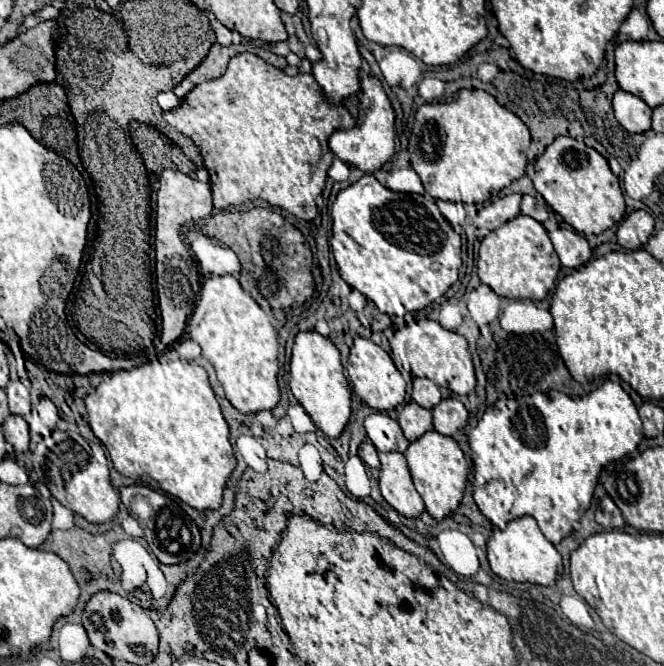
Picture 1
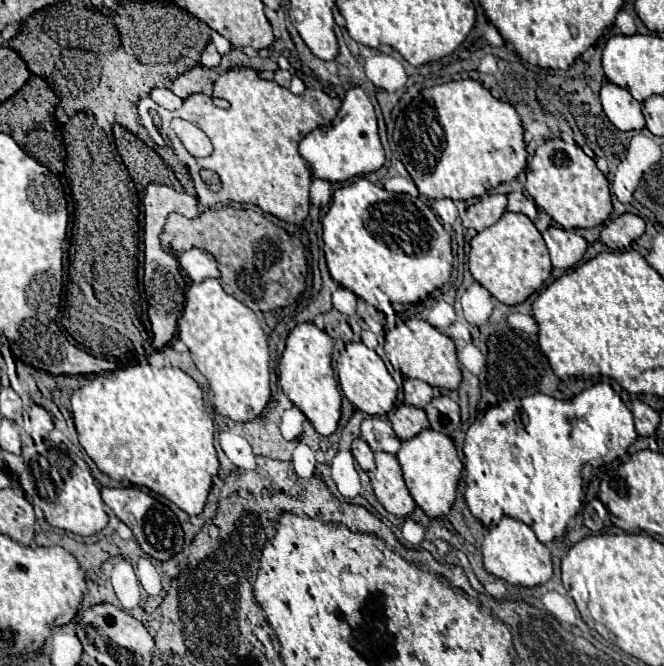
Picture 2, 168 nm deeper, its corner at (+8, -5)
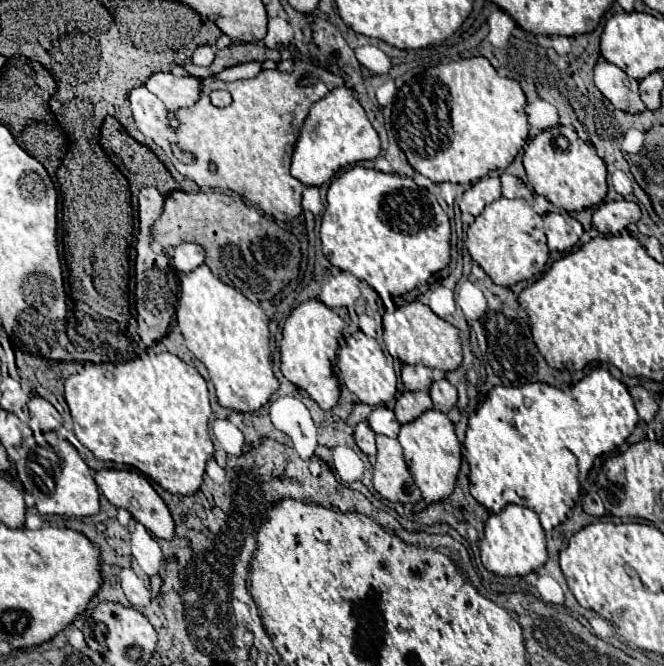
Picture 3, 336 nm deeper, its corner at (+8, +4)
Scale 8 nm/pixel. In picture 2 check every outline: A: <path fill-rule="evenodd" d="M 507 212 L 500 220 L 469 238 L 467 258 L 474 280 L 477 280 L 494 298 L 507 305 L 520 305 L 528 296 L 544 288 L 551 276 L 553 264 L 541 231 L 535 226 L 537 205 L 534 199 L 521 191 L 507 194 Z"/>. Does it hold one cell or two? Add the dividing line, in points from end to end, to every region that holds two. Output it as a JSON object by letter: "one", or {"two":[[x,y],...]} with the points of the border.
{"A":{"two":[[507,212],[521,212],[533,220]]}}

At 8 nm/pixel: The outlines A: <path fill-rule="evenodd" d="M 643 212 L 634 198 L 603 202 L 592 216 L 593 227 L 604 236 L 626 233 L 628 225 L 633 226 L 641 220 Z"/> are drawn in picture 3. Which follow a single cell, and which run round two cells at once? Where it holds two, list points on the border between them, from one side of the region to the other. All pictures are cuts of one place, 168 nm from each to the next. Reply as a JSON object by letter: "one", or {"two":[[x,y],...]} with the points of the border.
{"A":"one"}

